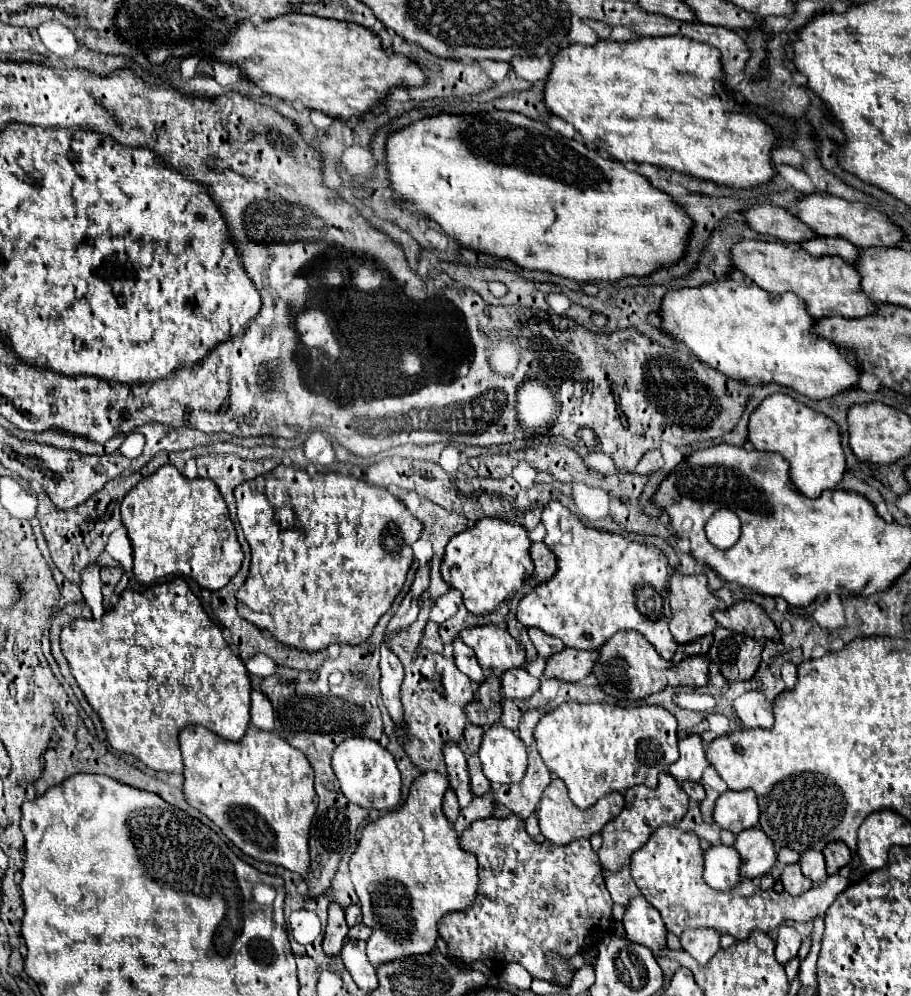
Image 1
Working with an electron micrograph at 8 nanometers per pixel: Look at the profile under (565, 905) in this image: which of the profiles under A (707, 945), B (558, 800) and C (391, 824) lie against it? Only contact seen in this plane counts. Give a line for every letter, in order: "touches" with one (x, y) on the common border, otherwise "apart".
A: apart
B: touches (566, 843)
C: touches (476, 889)

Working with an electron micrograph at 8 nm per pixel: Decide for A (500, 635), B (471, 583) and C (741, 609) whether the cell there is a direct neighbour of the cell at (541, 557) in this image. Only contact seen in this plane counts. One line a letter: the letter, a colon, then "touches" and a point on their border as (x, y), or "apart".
A: apart
B: touches (532, 562)
C: apart

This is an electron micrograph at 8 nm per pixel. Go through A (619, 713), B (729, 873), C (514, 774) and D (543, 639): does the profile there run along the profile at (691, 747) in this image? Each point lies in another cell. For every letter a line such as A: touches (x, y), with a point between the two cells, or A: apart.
A: touches (678, 754)
B: apart
C: apart
D: apart

